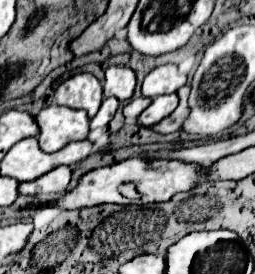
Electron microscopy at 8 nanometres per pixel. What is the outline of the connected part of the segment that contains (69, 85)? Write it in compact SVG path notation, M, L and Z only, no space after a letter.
M74 74L68 80L64 80L54 94L56 104L60 106L68 106L74 110L86 110L88 116L92 118L104 96L102 96L102 86L100 82L92 76L92 74Z

